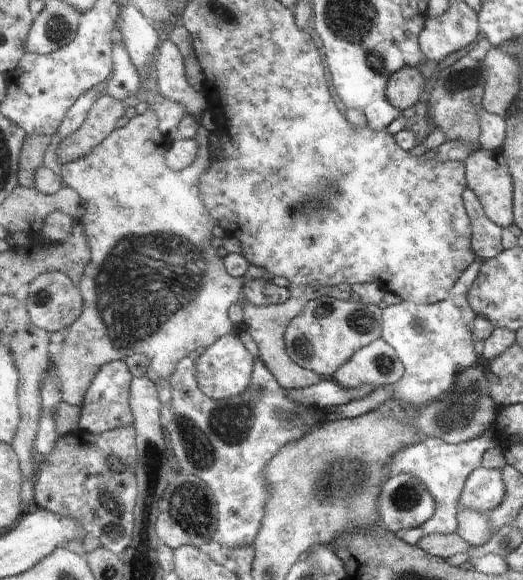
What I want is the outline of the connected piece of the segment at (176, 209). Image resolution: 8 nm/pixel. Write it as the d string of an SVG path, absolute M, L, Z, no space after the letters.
M149 108L142 115L136 115L131 118L127 125L115 130L101 142L89 155L85 155L85 158L75 159L74 162L66 163L61 167L61 177L64 185L71 187L71 189L77 191L81 195L83 201L86 204L85 213L80 217L81 221L86 224L86 233L88 239L91 239L91 251L95 251L95 259L91 259L91 267L87 267L87 277L82 279L79 283L79 287L82 288L83 295L87 295L87 311L83 311L81 317L77 322L66 328L65 338L63 339L63 347L61 347L61 353L59 359L51 365L59 375L59 382L61 383L61 400L69 405L75 405L75 407L80 407L83 403L83 398L89 385L91 385L92 379L95 374L102 366L106 366L109 362L114 361L124 361L129 355L134 355L135 353L141 353L148 357L150 361L150 376L153 383L157 381L162 382L163 379L168 381L171 374L175 373L178 369L178 363L182 361L183 358L187 357L189 351L197 349L197 347L211 347L214 345L218 339L225 337L227 334L232 332L231 320L229 320L229 307L235 305L235 303L243 303L243 313L245 313L245 319L242 323L238 324L239 329L242 331L247 331L251 337L257 343L259 349L259 357L270 368L270 372L274 375L274 378L278 380L284 389L305 389L305 387L311 387L315 383L322 381L322 376L313 373L313 371L306 370L305 368L299 367L289 355L287 355L284 335L287 326L295 315L299 315L299 311L313 299L319 296L331 296L338 300L349 300L351 293L349 291L341 291L337 287L335 289L329 289L329 287L309 287L309 285L295 285L295 283L279 280L277 284L280 286L285 286L287 291L289 291L289 297L284 303L271 303L269 305L256 305L251 303L244 292L246 283L251 281L253 278L246 276L239 276L239 283L237 283L236 277L231 277L225 267L223 267L223 259L217 255L217 249L211 247L211 239L213 239L213 227L216 227L218 223L211 217L210 211L206 207L206 197L202 193L202 179L203 175L207 175L207 171L210 170L210 153L209 153L209 138L205 135L205 151L203 155L198 155L199 161L193 161L193 165L189 165L185 169L179 170L171 168L168 161L165 161L165 145L163 145L163 135L157 131L157 111L155 109Z

